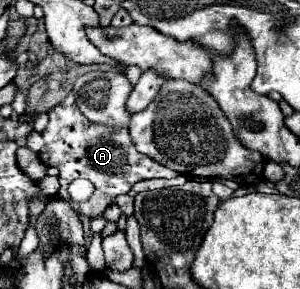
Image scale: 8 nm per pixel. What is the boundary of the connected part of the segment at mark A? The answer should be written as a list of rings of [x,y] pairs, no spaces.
[[[70,92],[60,104],[56,104],[50,112],[48,128],[42,132],[44,136],[44,150],[40,150],[40,160],[46,166],[56,166],[60,170],[60,196],[68,198],[68,184],[76,178],[90,180],[96,190],[90,200],[82,204],[74,204],[72,208],[81,215],[94,218],[100,216],[110,204],[114,204],[116,196],[128,194],[128,190],[146,178],[174,178],[178,176],[176,170],[170,170],[168,166],[158,164],[156,160],[140,154],[128,134],[128,126],[116,126],[108,128],[102,124],[92,124],[88,118],[78,110],[76,98]]]

